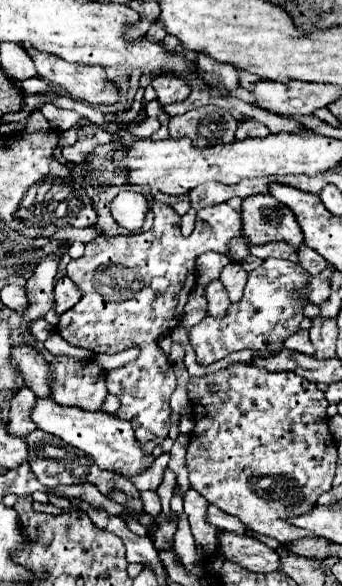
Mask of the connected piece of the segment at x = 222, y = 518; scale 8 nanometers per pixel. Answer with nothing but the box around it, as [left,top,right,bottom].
[207,505,245,533]

